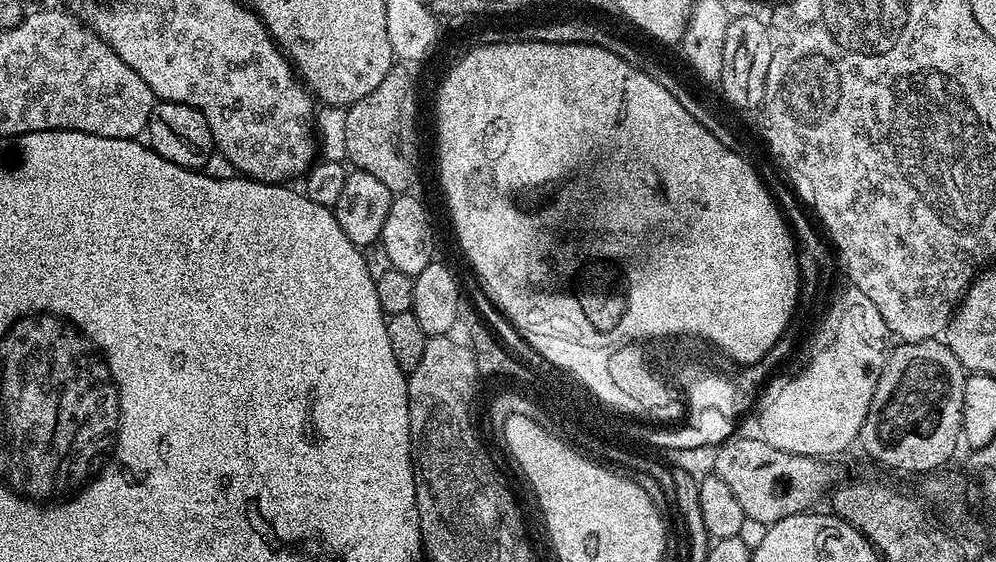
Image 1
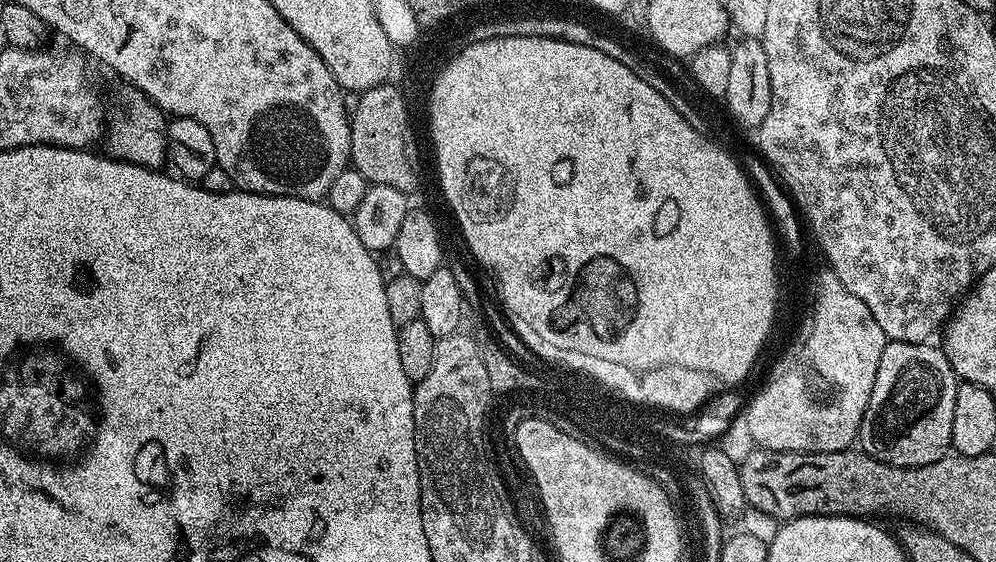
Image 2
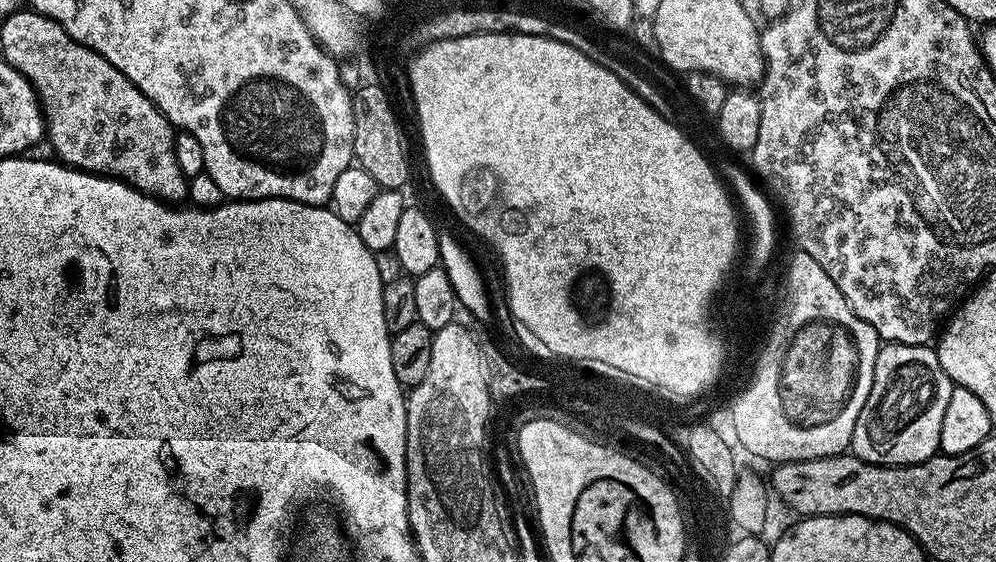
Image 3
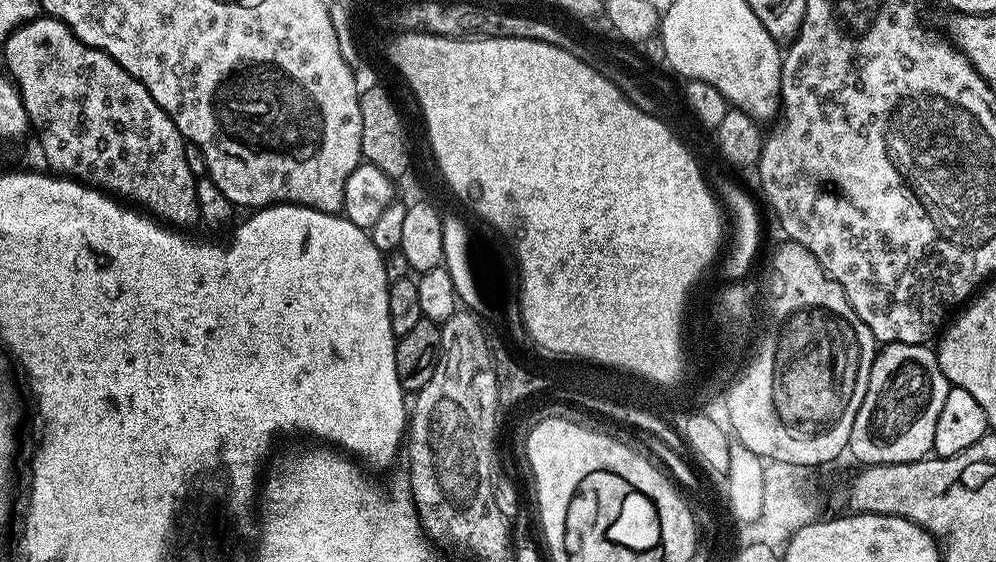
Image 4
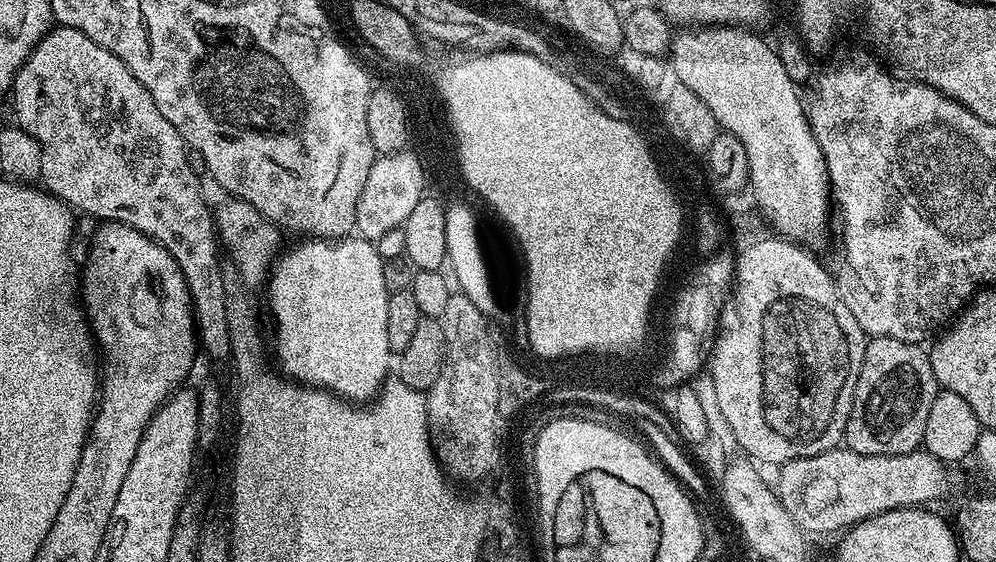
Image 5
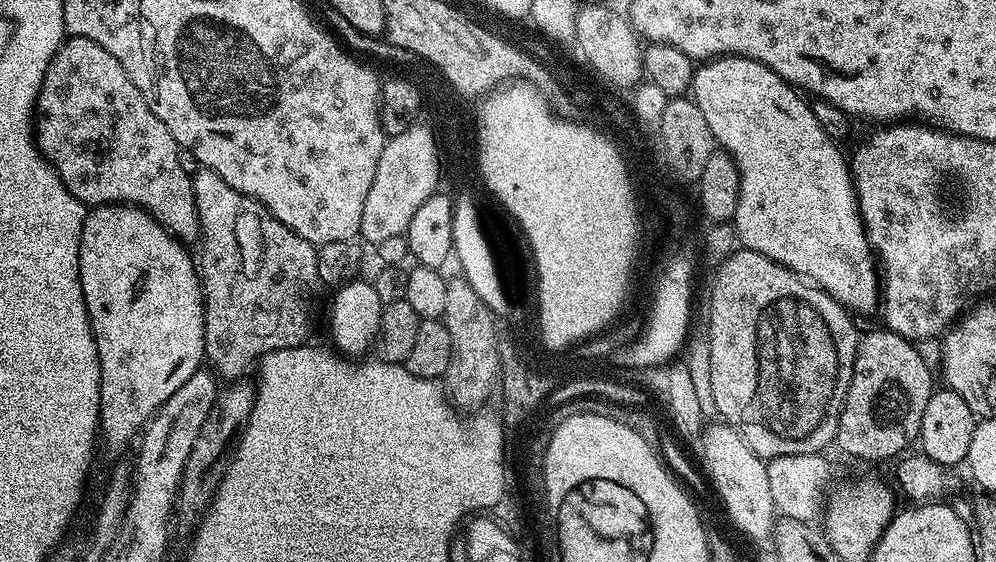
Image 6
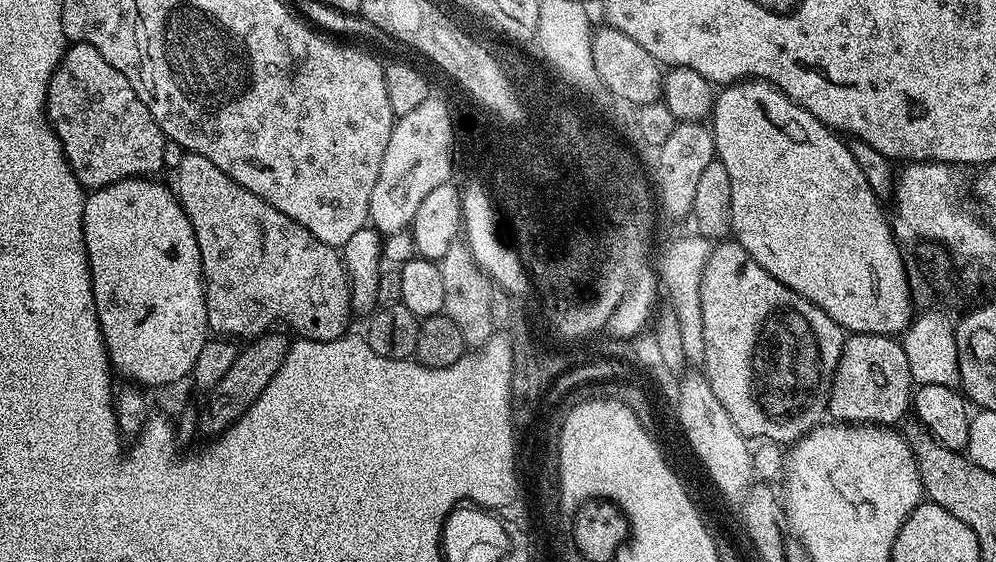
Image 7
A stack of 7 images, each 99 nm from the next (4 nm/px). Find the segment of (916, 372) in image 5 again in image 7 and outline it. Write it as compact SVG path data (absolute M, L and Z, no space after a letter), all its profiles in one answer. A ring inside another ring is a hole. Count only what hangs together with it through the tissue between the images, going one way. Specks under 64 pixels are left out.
M851 333L844 341L828 390L827 415L833 421L853 426L896 426L909 415L913 404L914 381L901 341L891 336Z

